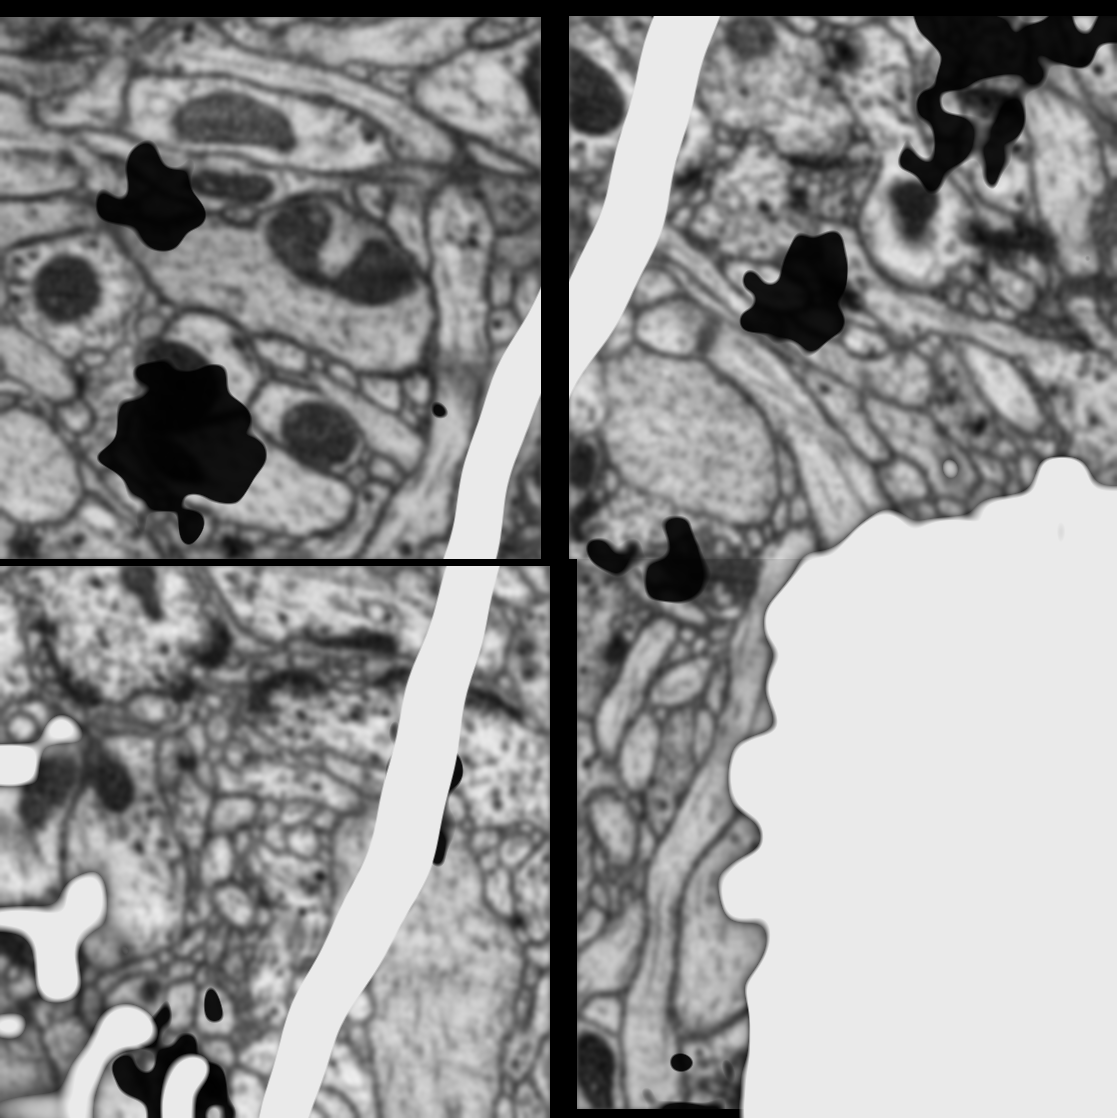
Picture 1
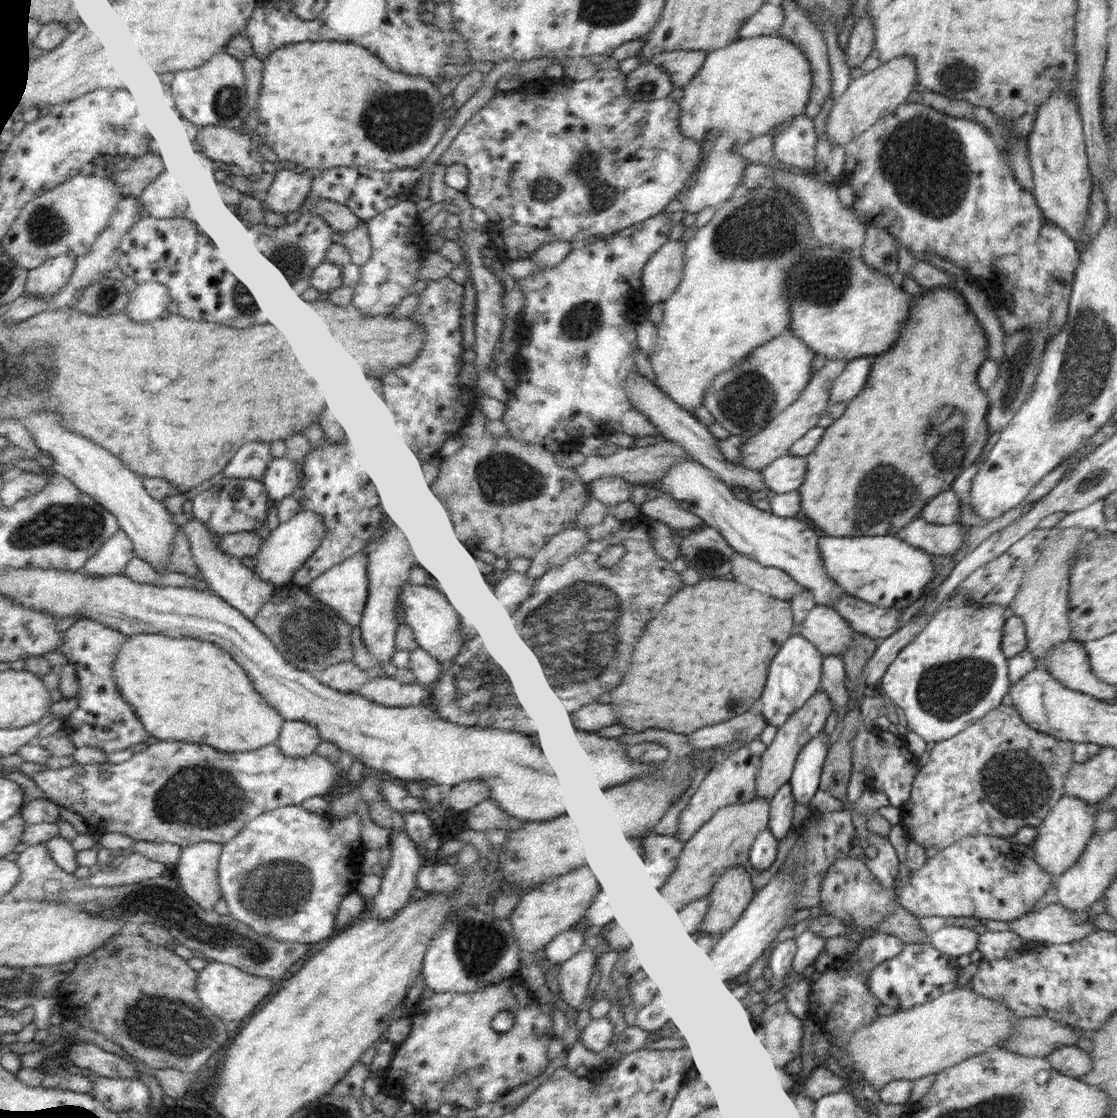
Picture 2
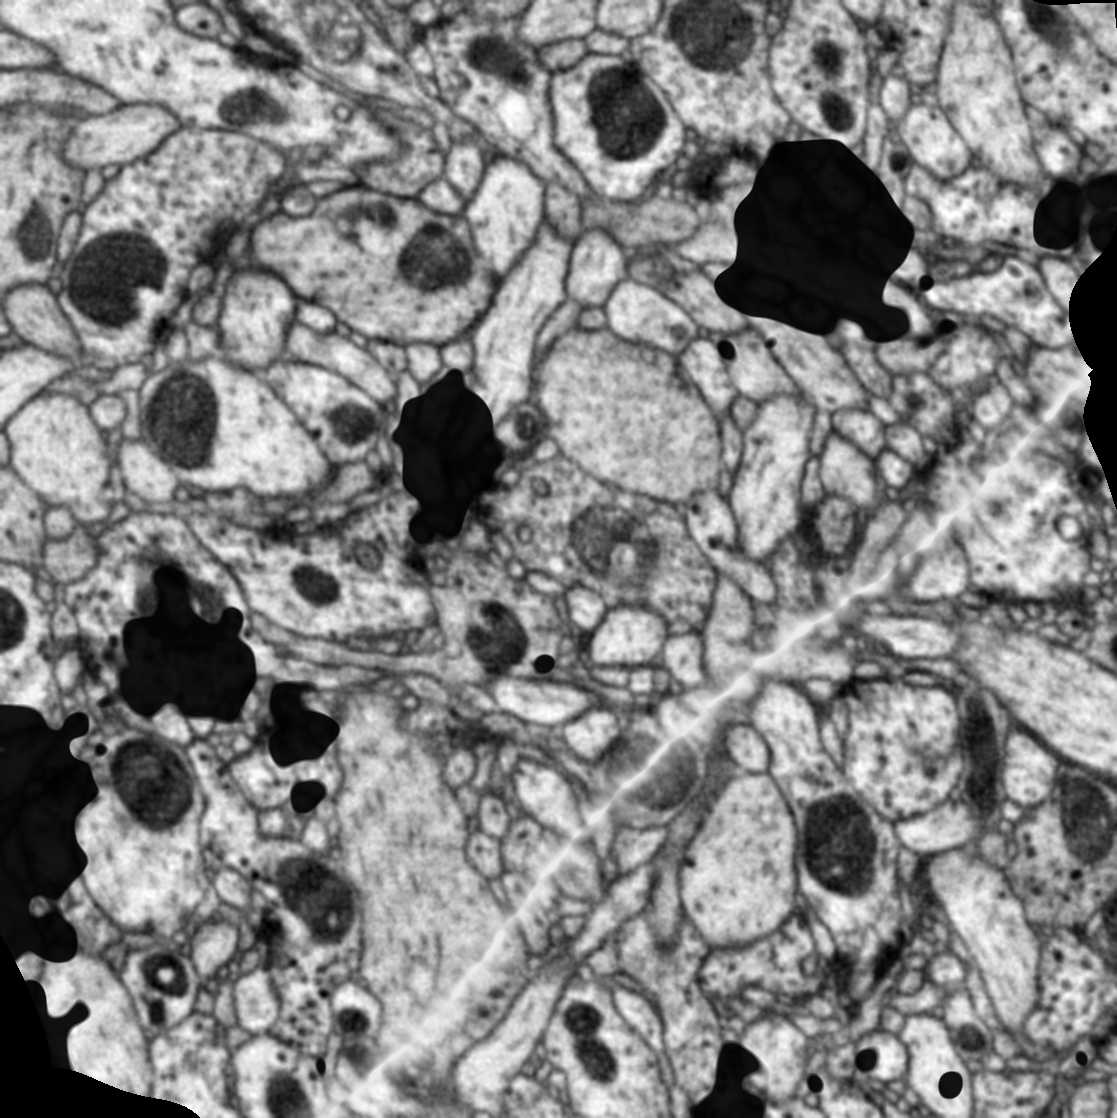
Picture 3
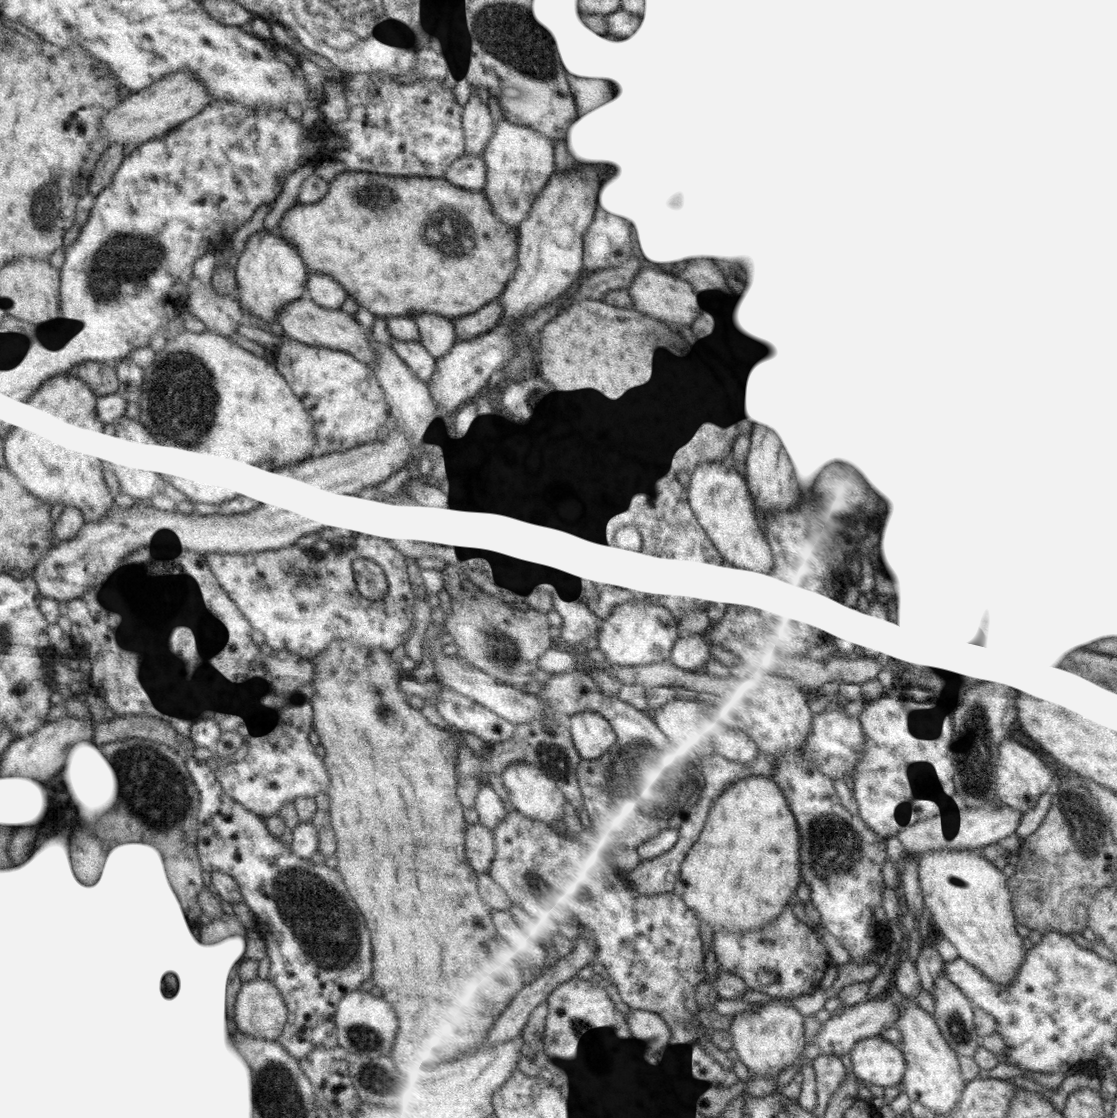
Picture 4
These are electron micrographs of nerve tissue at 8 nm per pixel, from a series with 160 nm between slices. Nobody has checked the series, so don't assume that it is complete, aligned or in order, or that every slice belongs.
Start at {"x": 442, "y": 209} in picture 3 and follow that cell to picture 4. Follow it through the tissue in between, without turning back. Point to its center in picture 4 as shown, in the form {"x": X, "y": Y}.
{"x": 467, "y": 172}

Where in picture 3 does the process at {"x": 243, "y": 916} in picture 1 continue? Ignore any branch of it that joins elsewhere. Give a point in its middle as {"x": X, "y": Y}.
{"x": 233, "y": 889}

